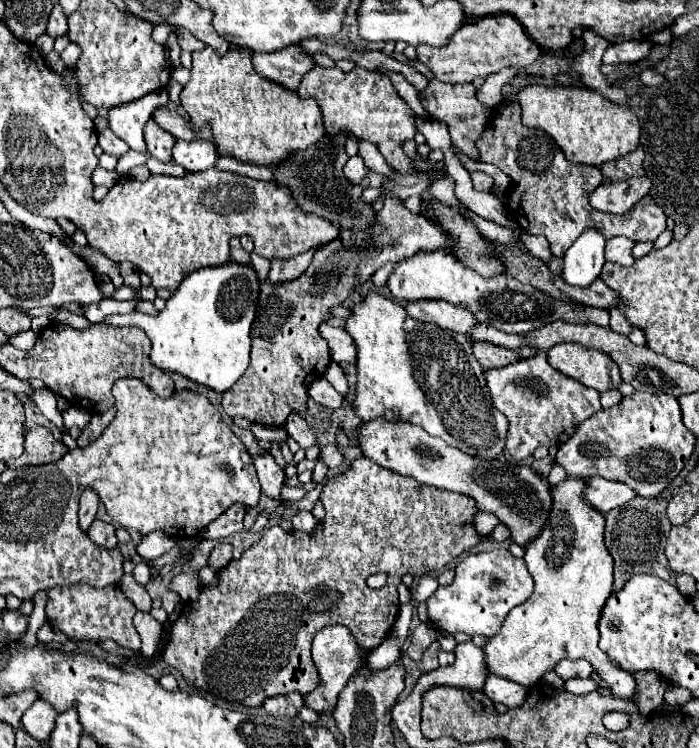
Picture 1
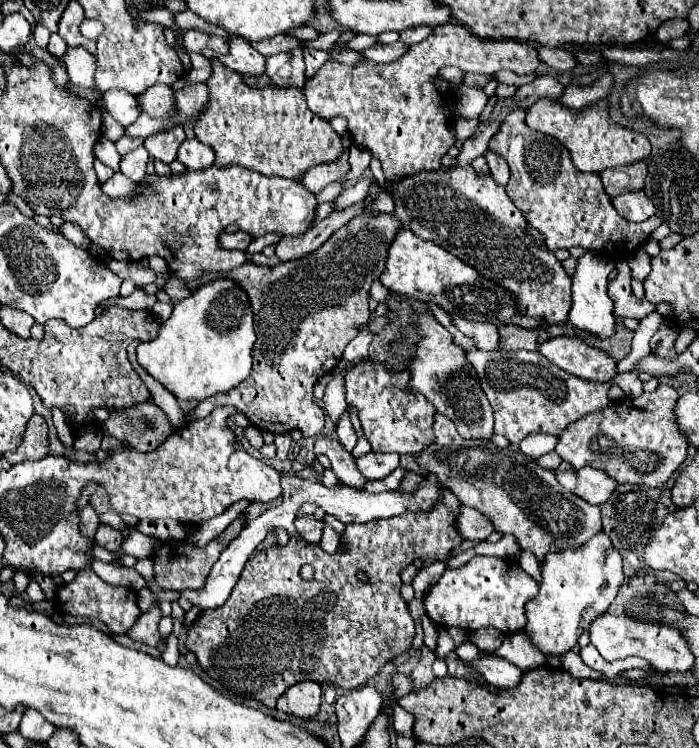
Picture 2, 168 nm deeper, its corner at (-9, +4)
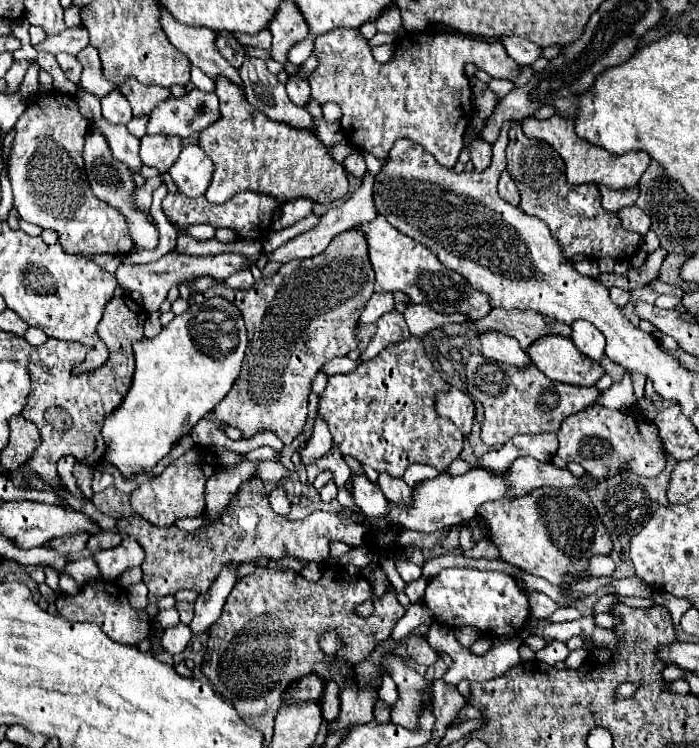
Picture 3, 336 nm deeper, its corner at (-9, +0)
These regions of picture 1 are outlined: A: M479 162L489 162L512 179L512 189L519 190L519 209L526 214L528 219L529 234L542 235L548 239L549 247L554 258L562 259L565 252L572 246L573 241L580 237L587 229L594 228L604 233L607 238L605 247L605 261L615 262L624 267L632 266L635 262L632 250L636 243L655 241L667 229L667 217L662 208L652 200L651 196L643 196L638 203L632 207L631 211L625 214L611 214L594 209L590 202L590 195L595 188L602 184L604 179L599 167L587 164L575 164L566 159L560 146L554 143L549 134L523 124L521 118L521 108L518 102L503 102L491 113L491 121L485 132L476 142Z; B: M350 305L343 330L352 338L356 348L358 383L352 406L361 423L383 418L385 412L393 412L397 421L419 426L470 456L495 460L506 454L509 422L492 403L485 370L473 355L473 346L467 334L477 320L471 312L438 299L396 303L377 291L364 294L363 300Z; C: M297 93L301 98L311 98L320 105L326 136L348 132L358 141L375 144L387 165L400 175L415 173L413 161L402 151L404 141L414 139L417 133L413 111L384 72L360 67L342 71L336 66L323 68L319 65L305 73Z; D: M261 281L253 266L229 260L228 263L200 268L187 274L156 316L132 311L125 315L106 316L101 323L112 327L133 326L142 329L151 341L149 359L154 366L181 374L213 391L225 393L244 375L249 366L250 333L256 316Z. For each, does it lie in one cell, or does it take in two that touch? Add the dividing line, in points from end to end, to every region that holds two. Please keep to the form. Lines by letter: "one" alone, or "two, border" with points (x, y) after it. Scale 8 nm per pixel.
A: two, border (607, 239), (616, 235), (625, 235), (637, 242)
B: two, border (402, 302), (403, 309), (415, 319), (434, 322), (445, 330), (466, 335)
C: one
D: one

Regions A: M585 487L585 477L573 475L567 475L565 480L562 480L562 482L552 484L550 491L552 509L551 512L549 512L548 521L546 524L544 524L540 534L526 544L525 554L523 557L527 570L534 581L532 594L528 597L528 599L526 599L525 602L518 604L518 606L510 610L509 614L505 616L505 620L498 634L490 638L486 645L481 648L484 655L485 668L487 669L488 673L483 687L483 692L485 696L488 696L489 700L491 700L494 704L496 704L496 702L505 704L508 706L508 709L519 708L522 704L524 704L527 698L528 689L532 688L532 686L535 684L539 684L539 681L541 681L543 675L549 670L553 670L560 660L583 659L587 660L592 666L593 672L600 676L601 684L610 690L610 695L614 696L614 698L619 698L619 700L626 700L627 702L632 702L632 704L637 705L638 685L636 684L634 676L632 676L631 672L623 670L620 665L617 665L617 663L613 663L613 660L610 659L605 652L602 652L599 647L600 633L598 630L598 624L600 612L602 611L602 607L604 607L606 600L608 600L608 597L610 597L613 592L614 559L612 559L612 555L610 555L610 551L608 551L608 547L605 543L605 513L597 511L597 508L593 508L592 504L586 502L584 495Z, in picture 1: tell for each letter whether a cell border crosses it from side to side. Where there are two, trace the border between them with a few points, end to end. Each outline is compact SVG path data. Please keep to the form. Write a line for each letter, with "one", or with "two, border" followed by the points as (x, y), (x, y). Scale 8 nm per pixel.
A: two, border (488, 674), (498, 675), (503, 679), (515, 681), (527, 689)

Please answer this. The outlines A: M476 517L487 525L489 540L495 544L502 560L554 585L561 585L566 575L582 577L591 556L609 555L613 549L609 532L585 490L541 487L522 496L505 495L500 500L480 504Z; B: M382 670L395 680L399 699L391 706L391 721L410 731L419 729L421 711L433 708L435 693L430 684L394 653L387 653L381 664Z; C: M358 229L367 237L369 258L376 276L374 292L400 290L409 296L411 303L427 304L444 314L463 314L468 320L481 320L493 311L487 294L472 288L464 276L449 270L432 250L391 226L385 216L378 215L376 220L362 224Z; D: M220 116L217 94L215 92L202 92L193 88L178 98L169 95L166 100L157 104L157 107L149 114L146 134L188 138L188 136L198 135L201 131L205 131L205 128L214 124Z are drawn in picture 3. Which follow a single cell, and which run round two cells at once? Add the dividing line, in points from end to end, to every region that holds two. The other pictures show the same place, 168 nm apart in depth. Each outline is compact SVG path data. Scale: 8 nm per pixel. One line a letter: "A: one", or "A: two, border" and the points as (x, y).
A: one
B: one
C: one
D: one

